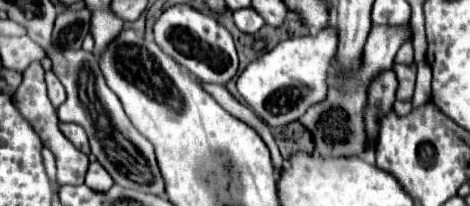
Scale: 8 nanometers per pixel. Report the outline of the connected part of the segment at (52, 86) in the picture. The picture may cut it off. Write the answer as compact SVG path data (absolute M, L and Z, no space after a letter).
M53 71L45 73L45 81L47 81L47 93L49 93L53 107L59 107L65 101L65 89L63 89L61 81L55 77Z

